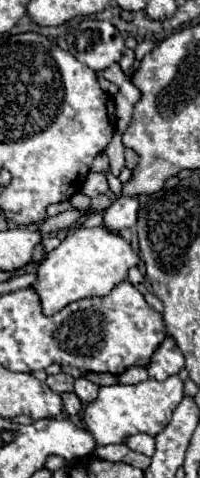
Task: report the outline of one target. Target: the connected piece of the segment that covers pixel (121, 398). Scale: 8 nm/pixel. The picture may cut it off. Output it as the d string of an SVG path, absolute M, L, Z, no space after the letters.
M171 376L165 382L149 378L145 382L131 386L115 384L99 388L99 396L85 408L83 420L87 430L93 434L97 446L125 444L127 436L133 436L137 432L147 432L151 436L157 436L163 430L163 426L167 426L175 406L181 400L183 400L183 382L179 376Z

